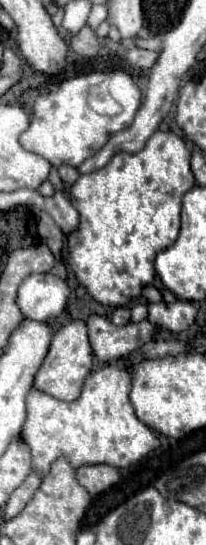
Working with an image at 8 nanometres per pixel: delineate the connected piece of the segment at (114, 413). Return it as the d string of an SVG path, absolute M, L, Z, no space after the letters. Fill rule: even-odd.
M150 340L126 358L120 358L118 362L92 372L84 382L82 394L72 402L58 400L32 388L26 396L28 418L22 428L22 438L30 448L32 468L36 476L44 478L50 472L50 464L60 456L64 456L74 468L88 464L110 464L116 468L128 468L130 464L138 462L154 448L158 448L156 434L136 418L134 408L128 400L132 388L130 366L152 358L174 356L184 350L188 350L188 346L182 340Z

